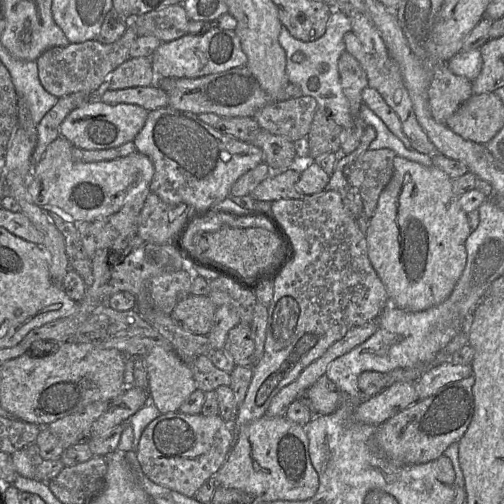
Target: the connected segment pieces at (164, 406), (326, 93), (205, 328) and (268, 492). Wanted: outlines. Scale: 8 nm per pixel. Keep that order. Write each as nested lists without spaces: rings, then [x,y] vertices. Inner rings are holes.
[[[154,347],[144,357],[151,402],[161,414],[178,412],[183,402],[197,390],[189,365],[173,350]]]
[[[331,11],[325,33],[313,42],[295,39],[283,26],[278,37],[279,44],[286,55],[286,75],[289,83],[298,87],[299,95],[314,98],[318,108],[329,110],[331,118],[342,129],[347,129],[353,124],[349,102],[342,91],[338,72],[338,60],[345,50],[343,37],[351,29],[351,21],[345,14],[339,11]],[[295,53],[302,55],[302,62],[293,60]]]
[[[190,294],[177,303],[170,317],[184,330],[207,336],[214,321],[216,308],[207,295]]]
[[[264,415],[238,428],[233,447],[214,479],[218,486],[243,491],[262,502],[308,500],[319,487],[319,476],[309,455],[306,428],[284,415]]]

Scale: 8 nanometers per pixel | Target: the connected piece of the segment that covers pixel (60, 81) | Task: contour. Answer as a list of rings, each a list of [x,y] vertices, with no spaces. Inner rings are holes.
[[[130,23],[124,34],[111,44],[103,44],[94,39],[52,47],[36,60],[40,83],[48,93],[57,98],[78,92],[98,97],[109,74],[130,58],[129,50],[137,37]]]

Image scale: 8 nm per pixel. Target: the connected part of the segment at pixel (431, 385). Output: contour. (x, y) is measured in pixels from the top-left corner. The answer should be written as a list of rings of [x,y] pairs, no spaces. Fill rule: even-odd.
[[[451,360],[435,365],[425,371],[415,383],[418,398],[426,399],[445,385],[467,378],[471,374],[471,365],[454,364]]]

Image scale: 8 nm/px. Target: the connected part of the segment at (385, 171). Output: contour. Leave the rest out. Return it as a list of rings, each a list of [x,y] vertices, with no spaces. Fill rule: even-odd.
[[[388,148],[367,150],[344,168],[347,181],[361,195],[367,219],[375,213],[379,195],[393,175],[395,156]]]

